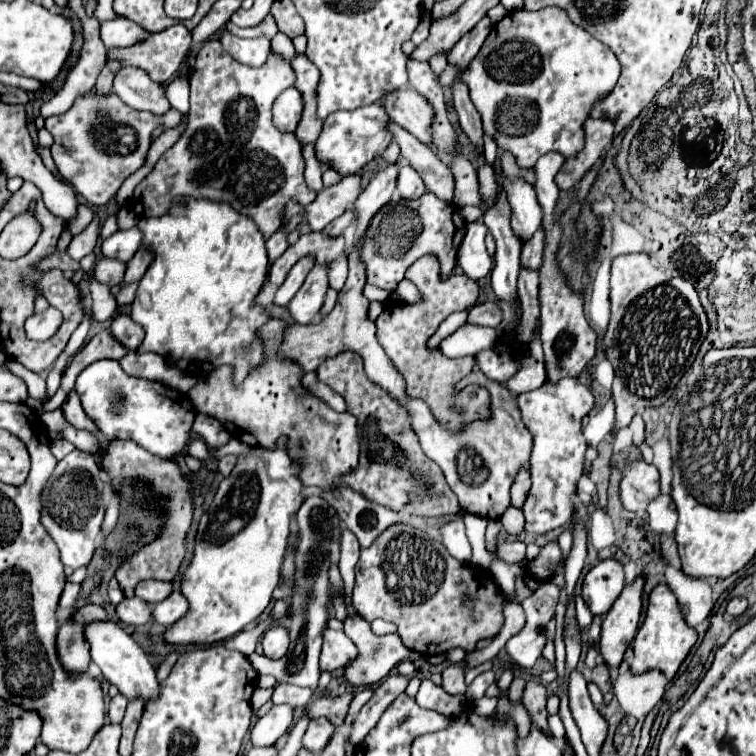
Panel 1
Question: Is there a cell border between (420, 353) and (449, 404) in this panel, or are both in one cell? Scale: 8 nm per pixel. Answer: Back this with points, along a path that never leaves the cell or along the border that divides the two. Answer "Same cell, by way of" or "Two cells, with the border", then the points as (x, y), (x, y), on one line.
Same cell, by way of (431, 393)

